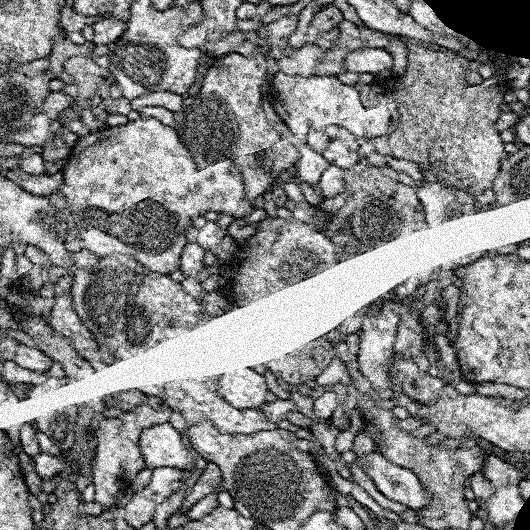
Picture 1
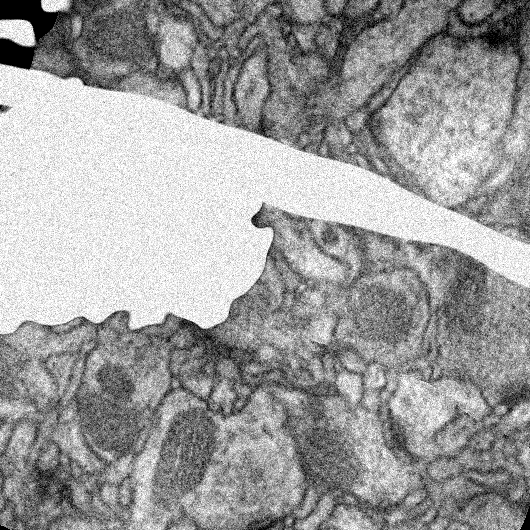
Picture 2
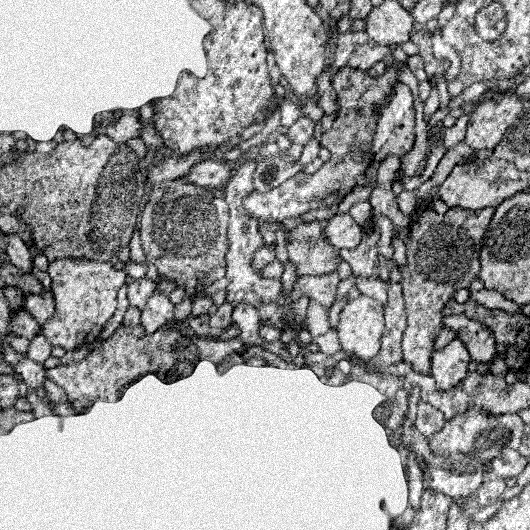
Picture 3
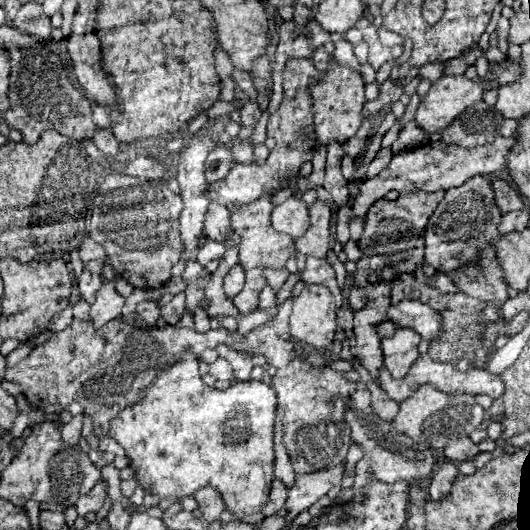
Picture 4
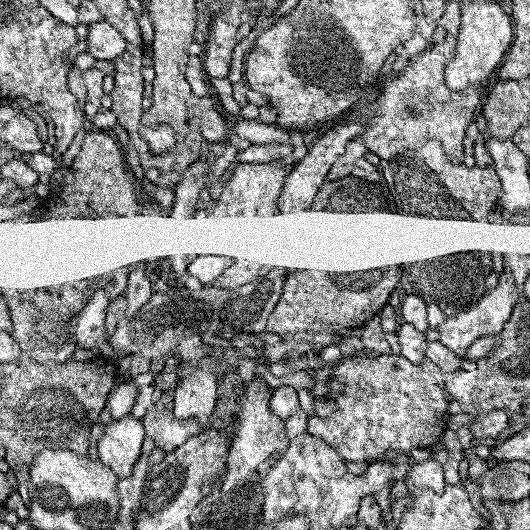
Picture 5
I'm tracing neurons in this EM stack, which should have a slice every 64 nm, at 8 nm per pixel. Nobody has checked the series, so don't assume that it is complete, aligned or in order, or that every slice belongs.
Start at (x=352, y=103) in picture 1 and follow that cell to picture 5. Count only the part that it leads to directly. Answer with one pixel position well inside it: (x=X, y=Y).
(x=455, y=334)

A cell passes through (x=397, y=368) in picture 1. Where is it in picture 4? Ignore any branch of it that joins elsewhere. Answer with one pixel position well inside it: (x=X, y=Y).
(x=250, y=113)

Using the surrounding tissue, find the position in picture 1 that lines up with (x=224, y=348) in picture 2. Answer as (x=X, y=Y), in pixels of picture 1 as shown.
(x=237, y=265)

